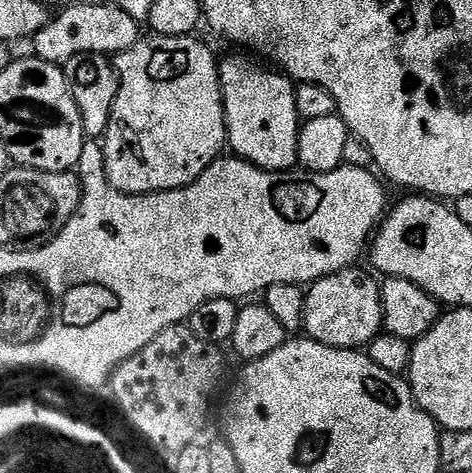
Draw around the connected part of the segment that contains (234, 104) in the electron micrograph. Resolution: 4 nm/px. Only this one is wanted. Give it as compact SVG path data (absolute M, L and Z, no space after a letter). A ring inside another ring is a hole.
M228 56L219 61L220 85L224 99L224 117L228 131L227 147L233 148L241 160L248 160L254 166L267 172L287 172L298 164L298 138L302 123L296 105L296 84L275 67L263 68L244 56Z

